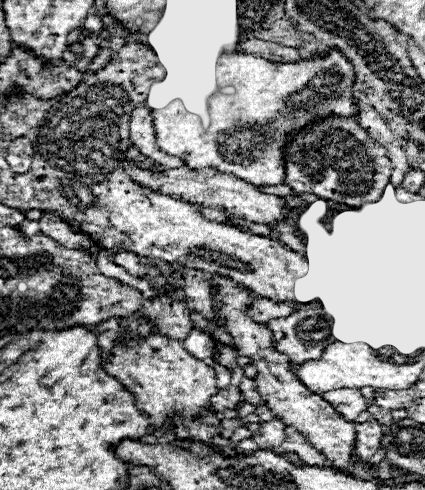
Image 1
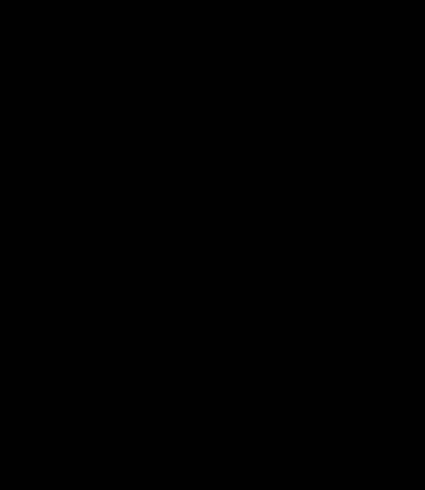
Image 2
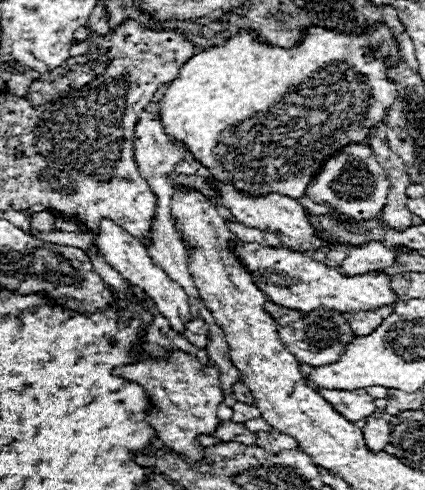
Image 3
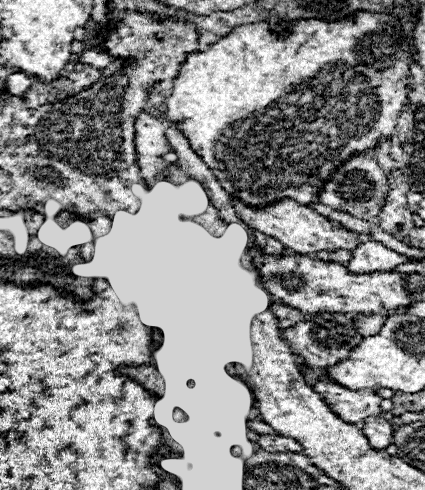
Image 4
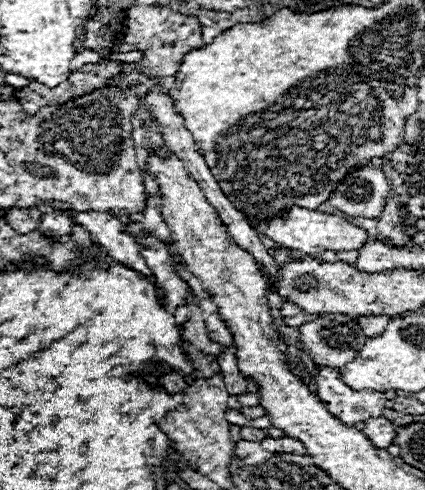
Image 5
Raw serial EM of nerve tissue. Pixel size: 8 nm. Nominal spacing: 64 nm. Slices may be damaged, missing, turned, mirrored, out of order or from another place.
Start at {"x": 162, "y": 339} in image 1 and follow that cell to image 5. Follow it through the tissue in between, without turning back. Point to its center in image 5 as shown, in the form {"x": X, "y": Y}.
{"x": 199, "y": 429}

